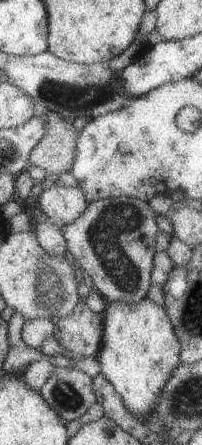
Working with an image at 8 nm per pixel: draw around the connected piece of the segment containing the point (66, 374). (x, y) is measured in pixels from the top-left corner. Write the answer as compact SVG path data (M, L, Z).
M55 367L39 393L66 424L82 418L96 402L91 376L71 367Z

